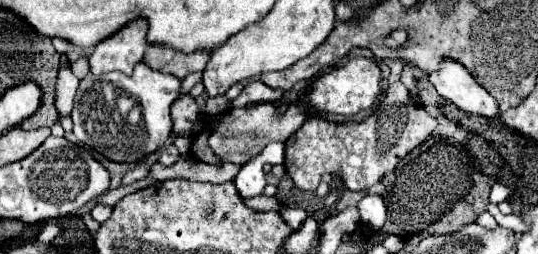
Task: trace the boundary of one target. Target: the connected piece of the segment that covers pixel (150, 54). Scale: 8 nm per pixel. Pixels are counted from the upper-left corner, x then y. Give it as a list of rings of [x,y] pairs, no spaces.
[[[150,45],[148,51],[144,53],[142,63],[146,63],[150,69],[170,73],[174,77],[184,79],[188,73],[204,71],[208,59],[210,59],[208,51],[206,53],[196,51],[196,53],[184,55],[184,53],[176,53],[174,49],[168,49],[168,47],[162,47],[162,45]]]

